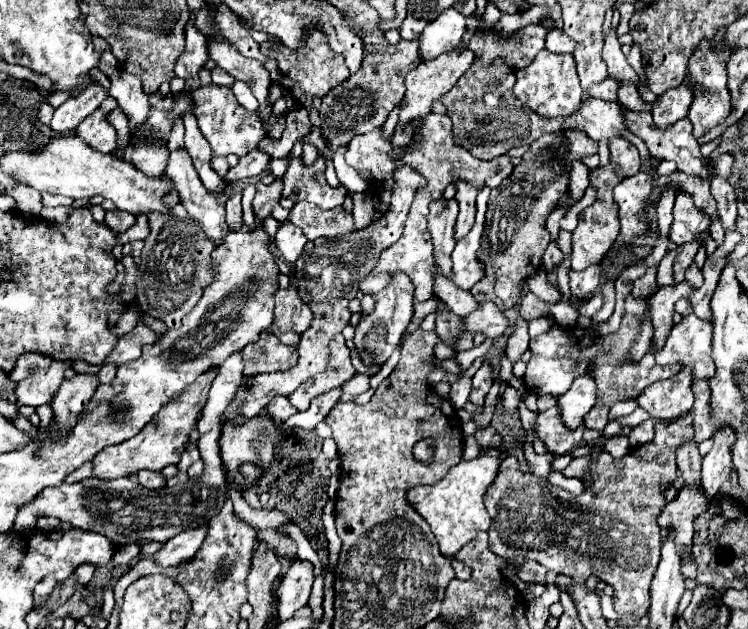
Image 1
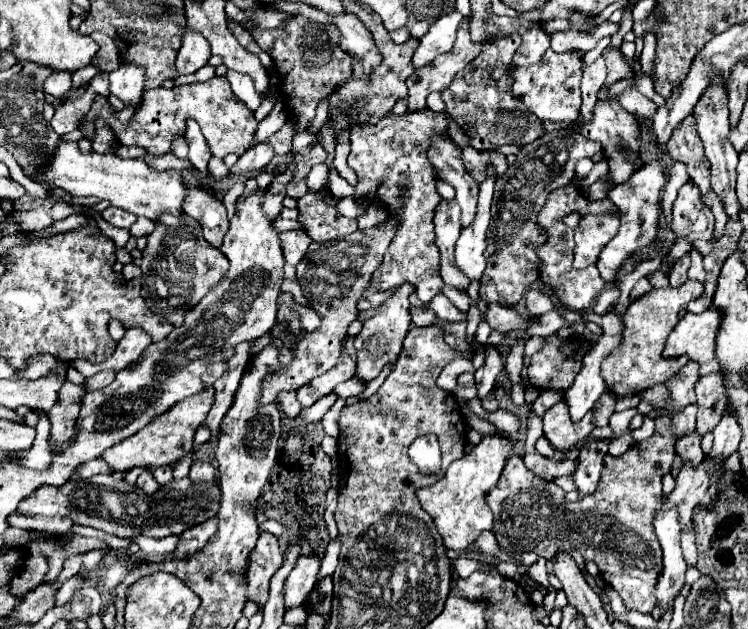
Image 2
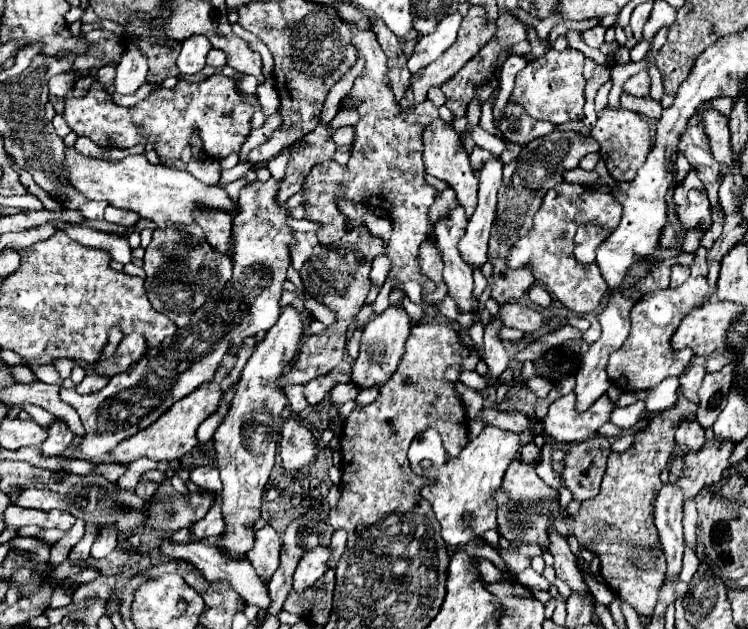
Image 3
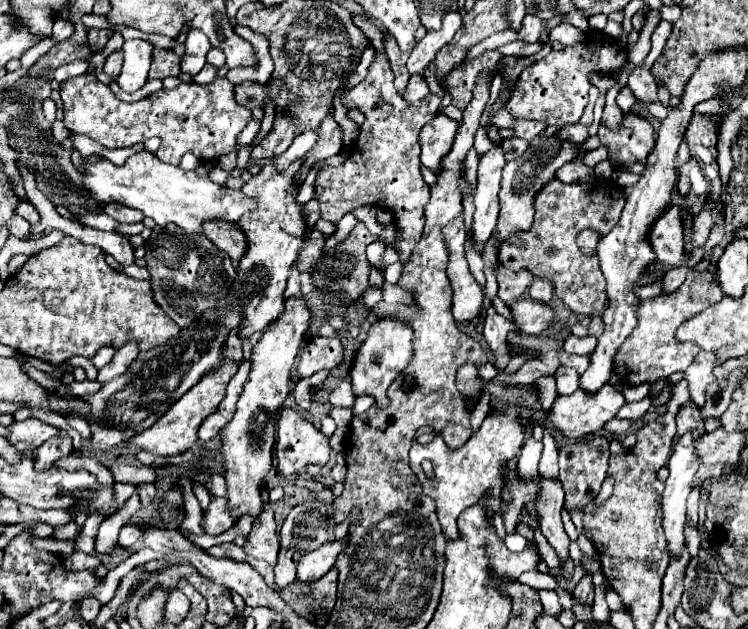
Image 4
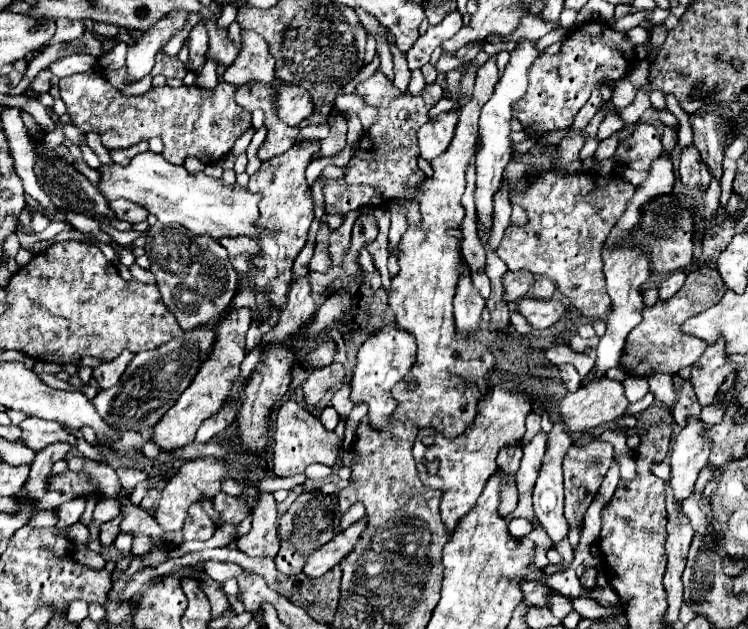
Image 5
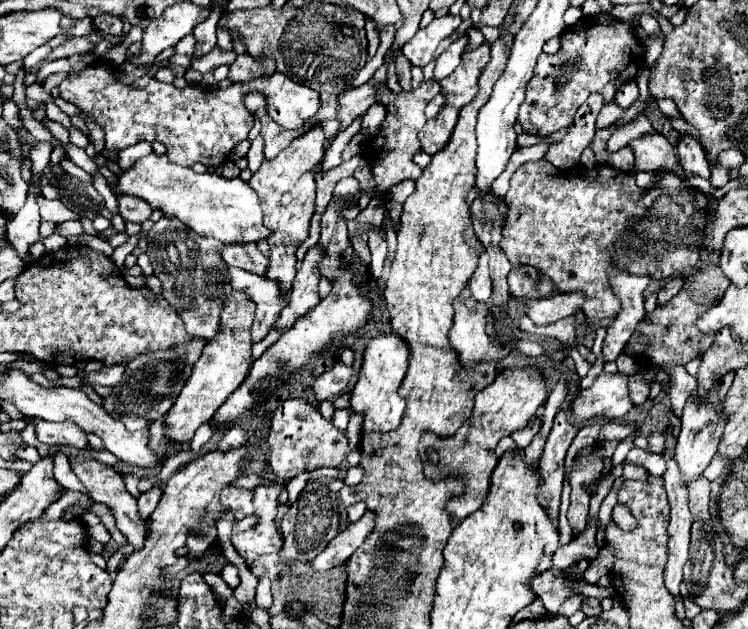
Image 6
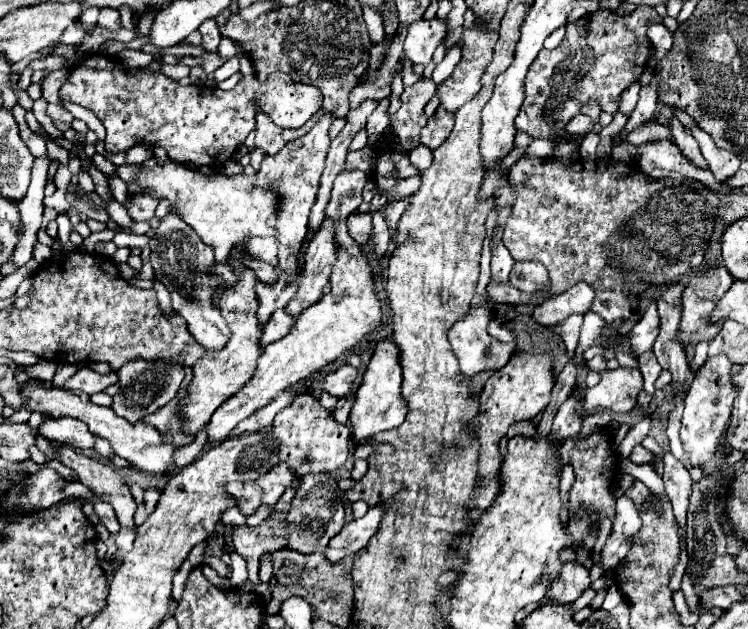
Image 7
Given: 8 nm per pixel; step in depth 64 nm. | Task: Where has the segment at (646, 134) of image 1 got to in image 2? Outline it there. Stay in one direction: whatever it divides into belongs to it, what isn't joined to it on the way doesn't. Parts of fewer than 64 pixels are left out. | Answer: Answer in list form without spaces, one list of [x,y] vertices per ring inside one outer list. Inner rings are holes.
[[[688,118],[680,124],[680,128],[672,134],[670,142],[660,148],[664,154],[672,156],[674,160],[688,164],[690,178],[700,186],[702,194],[712,192],[710,188],[710,168],[708,158],[704,156],[702,140],[696,136],[696,120]]]

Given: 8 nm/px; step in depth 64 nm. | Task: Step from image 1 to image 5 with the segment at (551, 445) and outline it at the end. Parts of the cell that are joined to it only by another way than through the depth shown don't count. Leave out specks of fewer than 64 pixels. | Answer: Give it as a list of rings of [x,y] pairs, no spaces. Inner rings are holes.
[[[602,376],[600,380],[590,380],[588,386],[580,386],[576,392],[568,394],[560,402],[560,414],[562,414],[562,420],[568,424],[570,432],[586,432],[586,430],[596,428],[600,424],[622,418],[626,414],[628,404],[630,402],[624,396],[624,384],[618,380],[610,380],[610,378]]]

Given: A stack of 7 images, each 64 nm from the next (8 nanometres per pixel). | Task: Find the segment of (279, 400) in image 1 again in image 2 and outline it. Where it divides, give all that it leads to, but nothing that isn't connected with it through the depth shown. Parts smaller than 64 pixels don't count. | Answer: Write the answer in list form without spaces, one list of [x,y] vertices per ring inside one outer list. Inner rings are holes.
[[[296,390],[280,392],[276,400],[278,400],[280,408],[284,410],[284,414],[290,416],[290,418],[296,418],[296,416],[300,414],[300,410],[302,410],[302,406],[300,406],[300,402],[298,402],[298,398],[296,398]]]

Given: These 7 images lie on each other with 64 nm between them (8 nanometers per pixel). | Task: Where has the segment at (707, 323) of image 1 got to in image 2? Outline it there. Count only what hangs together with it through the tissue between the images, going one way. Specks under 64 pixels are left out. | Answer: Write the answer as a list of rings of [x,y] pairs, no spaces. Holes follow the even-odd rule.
[[[706,308],[702,314],[688,312],[678,326],[672,330],[672,334],[666,340],[664,356],[682,356],[686,354],[690,360],[696,360],[700,364],[700,374],[712,374],[720,370],[720,364],[716,360],[716,332],[720,330],[720,308]]]

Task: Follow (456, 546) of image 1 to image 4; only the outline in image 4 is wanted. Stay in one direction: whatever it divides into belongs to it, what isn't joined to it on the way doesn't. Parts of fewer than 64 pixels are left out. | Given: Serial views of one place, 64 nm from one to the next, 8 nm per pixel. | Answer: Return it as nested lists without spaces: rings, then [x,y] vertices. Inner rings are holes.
[[[504,404],[500,410],[490,410],[478,428],[476,434],[468,438],[468,442],[460,448],[450,448],[440,434],[434,436],[430,444],[420,444],[414,440],[410,448],[410,466],[416,472],[422,488],[428,496],[436,500],[438,518],[442,524],[442,532],[448,540],[454,540],[458,534],[456,520],[458,516],[472,504],[476,504],[486,492],[490,498],[492,512],[500,506],[500,490],[502,490],[502,464],[520,454],[524,444],[524,426],[520,424],[520,408]],[[424,462],[434,470],[432,478],[424,472]]]

